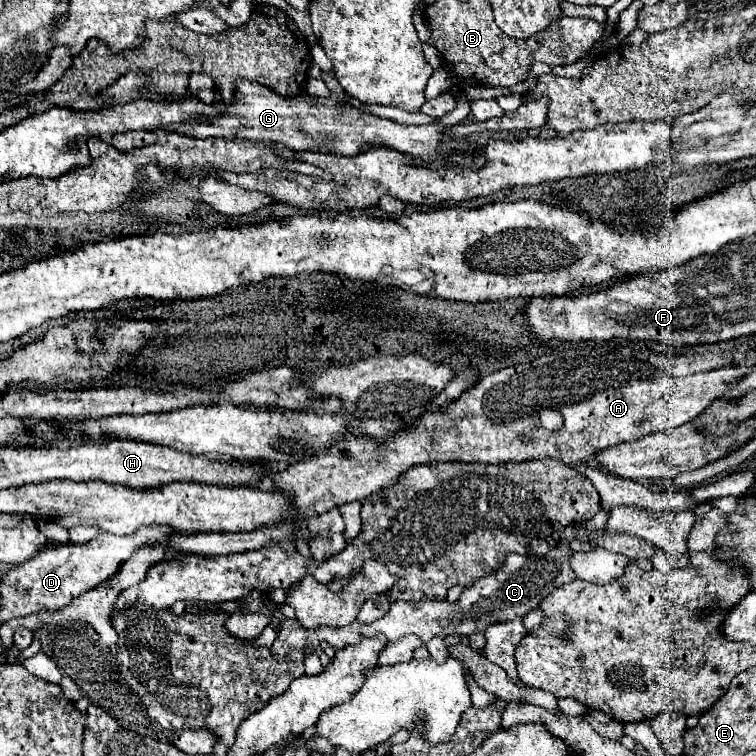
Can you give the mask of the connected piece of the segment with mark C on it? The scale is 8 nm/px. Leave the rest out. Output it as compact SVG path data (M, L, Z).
M558 545L552 549L548 555L518 555L518 553L508 553L504 563L496 567L490 575L478 579L474 585L466 587L464 593L456 603L450 603L448 599L420 599L420 601L394 601L390 605L390 611L372 621L372 623L352 623L346 627L314 627L306 629L294 619L284 619L282 621L282 633L270 647L270 653L274 659L284 661L290 649L304 651L306 647L320 649L322 643L330 643L334 649L344 649L348 643L360 643L362 639L368 637L380 637L386 635L388 643L394 643L406 635L418 635L424 643L428 643L432 637L448 637L448 635L458 635L458 637L470 637L474 633L486 631L490 625L504 623L518 619L526 615L528 611L536 609L540 601L556 587L574 581L574 575L568 567L572 551L564 545Z

